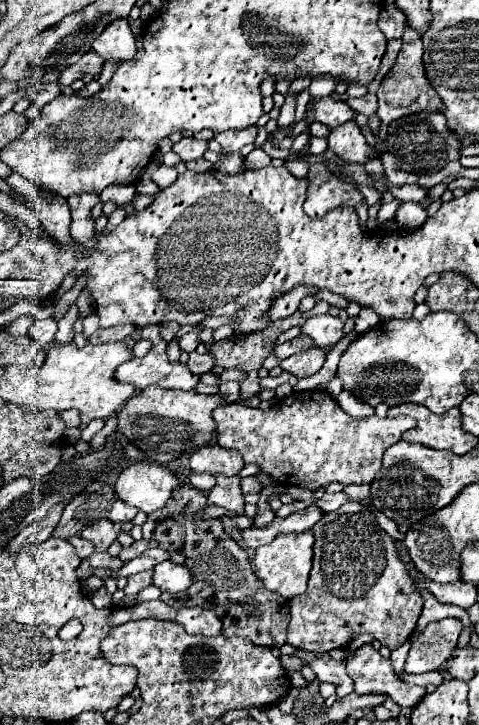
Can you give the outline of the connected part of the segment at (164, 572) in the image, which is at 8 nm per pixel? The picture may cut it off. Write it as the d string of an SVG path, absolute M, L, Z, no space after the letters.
M162 561L154 567L154 585L168 593L180 593L188 589L192 583L192 575L186 567L176 565L172 561Z

